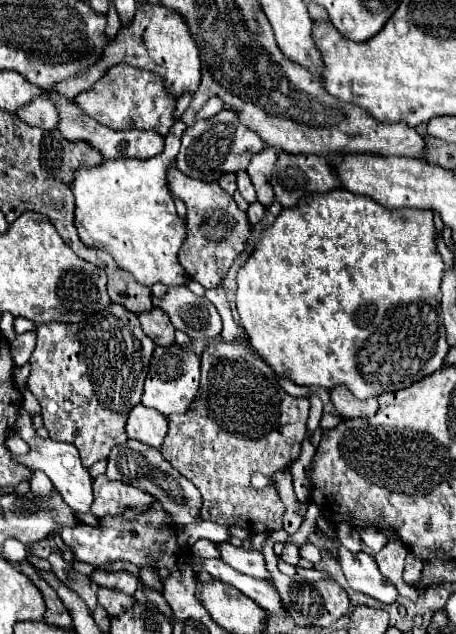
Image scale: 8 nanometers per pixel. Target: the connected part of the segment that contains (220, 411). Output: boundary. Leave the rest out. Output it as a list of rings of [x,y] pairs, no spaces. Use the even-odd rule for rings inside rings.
[[[219,341],[209,345],[201,355],[201,387],[183,415],[169,415],[169,433],[163,441],[161,455],[187,477],[203,495],[201,519],[225,527],[237,525],[249,533],[271,533],[283,529],[283,503],[269,483],[263,489],[251,485],[253,473],[263,473],[267,479],[293,463],[301,451],[301,441],[307,435],[309,399],[287,395],[277,381],[273,369],[257,355],[249,353],[243,343]]]

